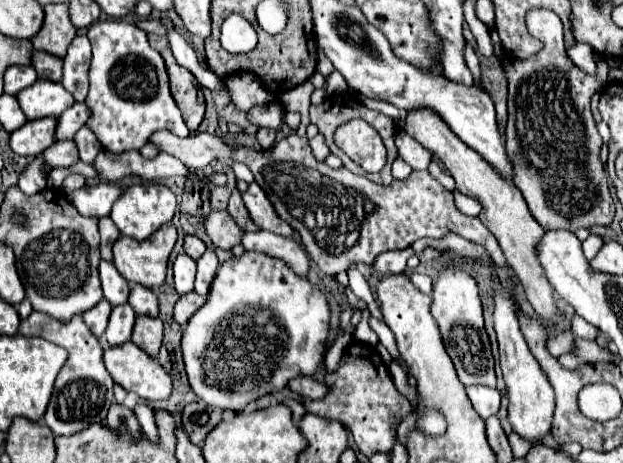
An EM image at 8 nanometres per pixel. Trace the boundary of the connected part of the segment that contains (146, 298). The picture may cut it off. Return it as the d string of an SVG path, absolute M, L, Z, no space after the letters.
M132 285L130 287L130 299L128 303L134 307L138 315L158 317L158 297L156 291L144 287L144 285Z

